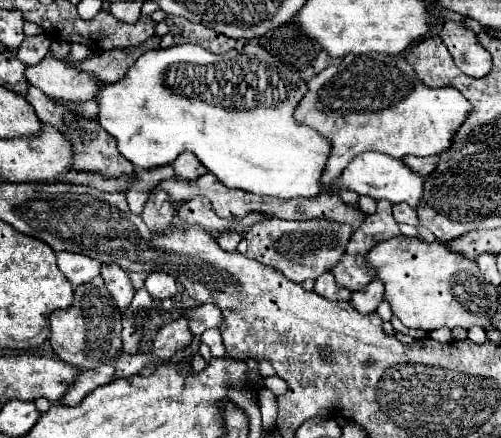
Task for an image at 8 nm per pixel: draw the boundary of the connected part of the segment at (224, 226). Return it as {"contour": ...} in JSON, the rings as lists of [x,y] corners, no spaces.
{"contour":[[[193,198],[189,202],[183,202],[183,206],[179,210],[179,218],[185,226],[203,226],[207,232],[211,232],[211,230],[217,230],[217,232],[223,232],[223,230],[245,232],[249,226],[265,220],[265,218],[261,218],[261,214],[249,214],[241,220],[219,218],[213,212],[211,202],[207,198]]]}

